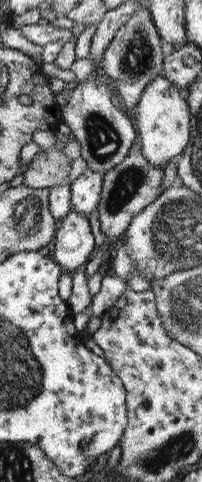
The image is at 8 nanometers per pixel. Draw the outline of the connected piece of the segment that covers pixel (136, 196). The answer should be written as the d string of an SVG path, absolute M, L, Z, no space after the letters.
M136 138L123 161L102 176L101 196L95 208L98 211L100 231L108 242L121 239L130 219L162 193L163 169L149 166L140 148L140 142Z

